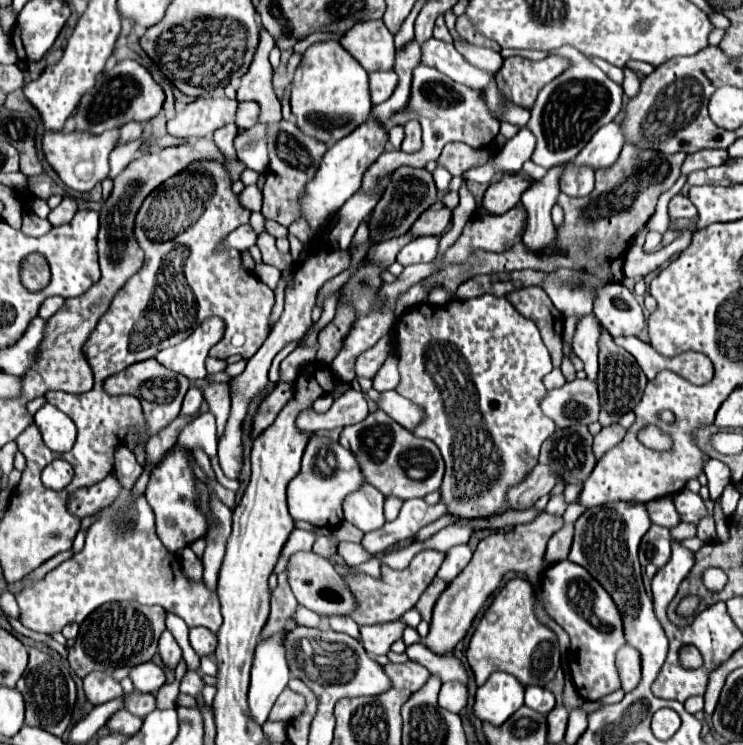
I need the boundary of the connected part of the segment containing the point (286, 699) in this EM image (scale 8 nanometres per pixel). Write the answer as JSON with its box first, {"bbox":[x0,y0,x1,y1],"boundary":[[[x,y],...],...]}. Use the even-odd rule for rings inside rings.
{"bbox":[269,689,305,723],"boundary":[[[285,689],[275,701],[275,705],[269,713],[269,721],[285,721],[287,723],[295,715],[303,713],[303,709],[305,709],[305,699],[299,693],[295,693],[291,689]]]}

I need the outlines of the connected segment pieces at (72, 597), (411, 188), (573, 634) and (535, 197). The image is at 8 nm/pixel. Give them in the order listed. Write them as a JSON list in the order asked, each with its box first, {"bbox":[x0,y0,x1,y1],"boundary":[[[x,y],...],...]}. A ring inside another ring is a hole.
[{"bbox":[15,447,223,633],"boundary":[[[119,447],[115,459],[113,473],[121,479],[121,487],[125,487],[125,491],[109,507],[105,507],[105,511],[95,515],[95,523],[87,529],[81,553],[63,561],[41,581],[31,583],[15,595],[21,609],[19,621],[31,631],[53,633],[61,631],[67,623],[81,623],[103,603],[137,601],[141,605],[161,605],[163,609],[179,615],[189,627],[207,627],[215,633],[223,623],[217,593],[211,593],[203,581],[189,583],[177,563],[177,557],[159,541],[155,533],[155,515],[149,503],[143,495],[133,495],[133,485],[143,471],[143,467],[135,461],[135,455],[129,453],[127,447]]]},{"bbox":[369,167,437,243],"boundary":[[[399,167],[393,173],[391,183],[387,185],[383,197],[375,205],[375,209],[369,215],[369,241],[381,243],[399,235],[405,235],[411,225],[417,221],[417,217],[427,211],[437,201],[437,189],[431,173],[427,169],[415,169],[415,167]]]},{"bbox":[541,559,625,701],"boundary":[[[565,559],[543,571],[541,597],[549,617],[569,633],[569,669],[577,693],[587,701],[597,701],[617,691],[621,681],[615,667],[615,653],[625,645],[625,637],[621,615],[609,593],[587,573],[587,569]]]},{"bbox":[521,165,565,253],"boundary":[[[565,165],[551,167],[545,177],[535,181],[521,197],[521,203],[527,209],[529,217],[523,243],[531,251],[541,253],[545,249],[553,249],[557,243],[555,225],[551,221],[551,207],[557,203],[557,197],[561,193],[557,183],[557,179],[561,179],[561,171],[565,171]]]}]

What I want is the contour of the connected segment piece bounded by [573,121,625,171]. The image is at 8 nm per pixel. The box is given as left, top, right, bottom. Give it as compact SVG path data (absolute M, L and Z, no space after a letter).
M611 121L611 123L603 125L591 137L591 141L579 151L579 155L573 159L573 163L577 163L579 167L583 167L583 165L593 167L595 171L597 169L607 169L617 161L623 143L625 141L623 141L621 125Z

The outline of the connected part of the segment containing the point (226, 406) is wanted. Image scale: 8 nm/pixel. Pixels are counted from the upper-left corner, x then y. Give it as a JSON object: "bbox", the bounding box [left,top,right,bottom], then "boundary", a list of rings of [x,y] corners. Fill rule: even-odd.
{"bbox":[195,379,231,439],"boundary":[[[205,379],[197,381],[195,385],[203,387],[203,395],[209,401],[209,411],[215,413],[217,435],[221,439],[225,425],[227,425],[227,419],[229,419],[229,411],[231,411],[229,386],[227,383],[209,385],[209,383],[205,383]]]}

